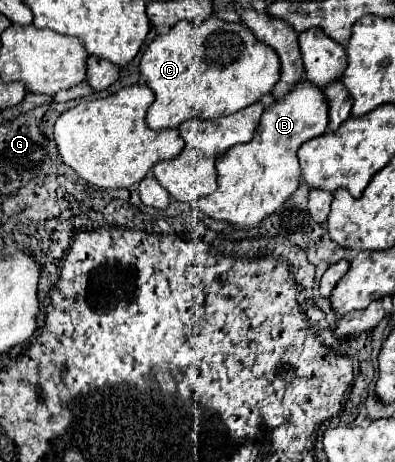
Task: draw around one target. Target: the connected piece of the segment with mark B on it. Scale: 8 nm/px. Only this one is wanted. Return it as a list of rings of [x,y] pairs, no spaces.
[[[300,81],[294,85],[294,89],[290,93],[286,93],[282,99],[276,99],[264,113],[260,119],[260,125],[254,133],[254,139],[250,143],[240,143],[230,147],[222,157],[218,157],[216,161],[216,171],[218,171],[218,189],[210,195],[202,195],[198,199],[200,209],[214,219],[222,219],[228,221],[240,229],[250,229],[254,225],[258,225],[264,217],[272,215],[278,207],[284,205],[284,201],[298,189],[300,183],[300,165],[298,165],[298,157],[296,151],[302,143],[320,137],[328,127],[328,105],[326,105],[326,97],[322,93],[320,87],[308,83],[308,81]]]

